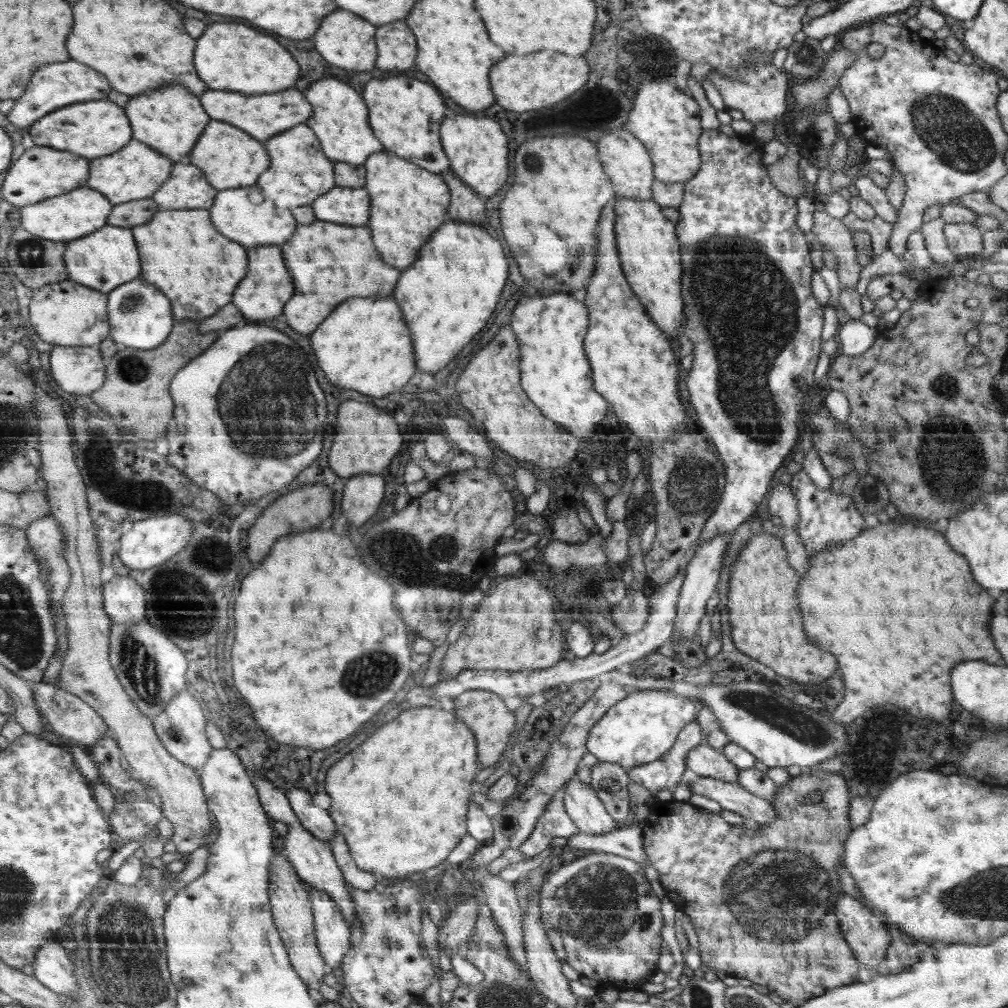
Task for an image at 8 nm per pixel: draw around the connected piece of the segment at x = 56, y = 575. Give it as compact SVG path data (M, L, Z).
M53 515L36 519L27 528L27 537L39 562L52 569L50 584L54 586L56 612L65 612L65 598L72 584L72 567L66 558L67 538L63 524Z

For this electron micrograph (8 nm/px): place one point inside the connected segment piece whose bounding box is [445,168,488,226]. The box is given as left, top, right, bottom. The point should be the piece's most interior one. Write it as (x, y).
(466, 205)

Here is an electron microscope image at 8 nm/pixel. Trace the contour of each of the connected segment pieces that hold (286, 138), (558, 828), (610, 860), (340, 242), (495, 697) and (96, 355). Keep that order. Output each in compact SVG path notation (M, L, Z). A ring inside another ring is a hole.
M306 123L275 134L264 144L271 157L271 166L259 177L258 185L278 207L289 211L311 205L316 198L335 186L335 163L323 153L322 143Z
M563 789L555 792L555 796L546 807L546 812L539 818L539 823L535 826L534 832L519 846L518 850L526 858L532 858L532 856L536 856L549 848L552 839L556 836L569 838L579 833L578 827L572 823L565 812L563 799Z
M593 852L585 857L577 856L576 859L565 862L559 870L551 872L547 879L540 890L541 914L543 915L544 924L547 923L547 920L550 920L554 924L554 929L561 934L568 964L570 964L574 970L577 970L582 978L587 977L592 978L592 980L598 980L600 989L613 986L618 992L628 989L642 990L643 984L641 984L641 978L645 978L647 974L656 970L656 962L658 962L658 956L660 956L660 948L662 948L662 938L660 938L662 916L660 916L660 900L658 900L655 894L652 894L650 884L648 884L646 875L642 872L641 866L633 860L618 856L617 854Z
M315 219L312 224L299 224L295 230L294 236L282 245L284 248L284 258L288 258L287 268L291 272L292 279L296 278L296 298L292 298L292 302L288 302L288 310L284 310L286 322L292 330L300 332L300 334L312 334L316 330L316 326L340 304L348 298L354 296L388 296L392 294L394 286L397 286L396 280L400 279L398 269L384 264L372 244L372 236L370 236L370 226L348 226L336 222L326 222L325 220ZM308 242L312 242L312 246L320 248L320 250L328 250L334 256L334 262L308 262Z
M467 690L457 696L454 700L446 703L458 719L462 719L464 723L476 732L479 740L479 756L480 765L484 767L492 767L492 764L498 763L500 754L507 748L507 744L518 730L517 718L514 711L506 707L504 699L494 692L487 690Z
M56 345L52 350L52 373L66 392L94 394L102 389L108 365L100 346Z

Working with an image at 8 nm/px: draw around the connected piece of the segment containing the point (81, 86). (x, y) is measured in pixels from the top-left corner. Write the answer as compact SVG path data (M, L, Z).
M78 60L56 62L50 66L44 66L40 70L40 74L36 74L36 78L32 79L27 93L19 98L8 115L11 122L23 131L26 127L34 125L39 118L47 117L55 110L64 109L81 102L110 98L110 94L112 94L110 80L102 72L90 68L88 64L82 64Z

